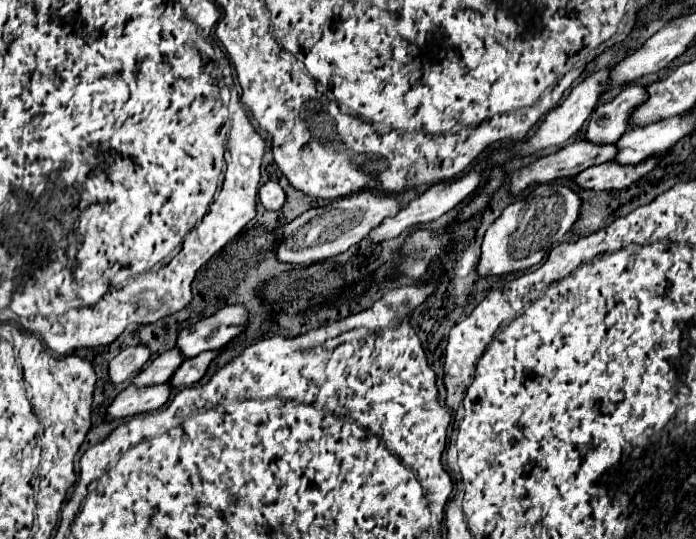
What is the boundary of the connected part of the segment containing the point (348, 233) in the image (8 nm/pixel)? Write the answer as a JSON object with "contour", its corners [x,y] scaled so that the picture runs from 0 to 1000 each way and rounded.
{"contour":[[[532,356],[506,360],[468,382],[445,386],[405,419],[402,427],[405,442],[397,453],[397,482],[414,490],[440,490],[486,475],[497,468],[503,456],[514,453],[523,438],[529,438],[529,427],[534,427],[534,419],[543,419],[552,404],[569,397],[575,386],[578,382],[563,364],[532,360]]]}

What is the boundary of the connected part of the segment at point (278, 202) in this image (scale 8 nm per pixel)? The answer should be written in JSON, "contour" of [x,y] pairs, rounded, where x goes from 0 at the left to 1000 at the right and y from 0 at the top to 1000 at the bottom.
{"contour":[[[397,338],[376,341],[371,353],[371,364],[374,364],[374,378],[382,390],[399,390],[408,378],[408,353]]]}

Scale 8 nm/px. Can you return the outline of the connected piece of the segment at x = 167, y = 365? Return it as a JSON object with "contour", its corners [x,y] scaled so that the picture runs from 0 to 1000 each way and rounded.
{"contour":[[[256,649],[233,653],[221,668],[216,668],[213,679],[201,686],[201,694],[190,701],[187,716],[221,716],[224,709],[236,709],[259,675],[261,675],[261,660]]]}

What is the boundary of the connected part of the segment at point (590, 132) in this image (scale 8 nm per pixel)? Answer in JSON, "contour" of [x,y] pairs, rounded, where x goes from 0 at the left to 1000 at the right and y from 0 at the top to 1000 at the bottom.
{"contour":[[[902,156],[882,186],[862,193],[851,208],[851,223],[842,237],[842,256],[859,267],[888,263],[891,252],[902,241],[902,219],[914,197],[931,182],[928,156]]]}

